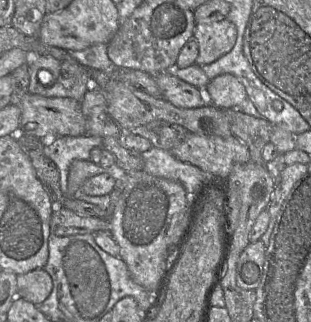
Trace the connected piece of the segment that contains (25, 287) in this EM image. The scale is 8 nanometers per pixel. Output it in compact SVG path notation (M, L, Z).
M42 268L17 275L17 297L39 306L53 288L51 276Z

